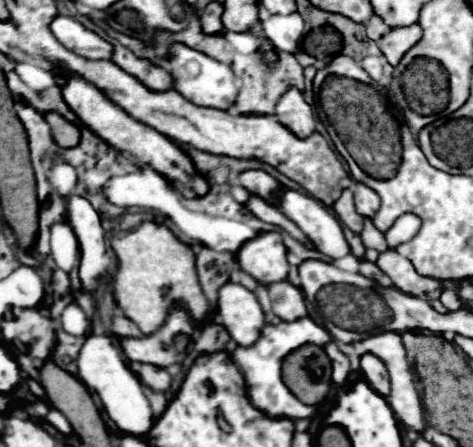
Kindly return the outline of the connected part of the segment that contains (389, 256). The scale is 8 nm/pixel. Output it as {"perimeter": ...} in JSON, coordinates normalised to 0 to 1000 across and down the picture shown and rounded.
{"perimeter":[[[822,557],[822,562],[814,562],[814,566],[801,570],[797,597],[827,620],[827,629],[831,629],[831,638],[839,647],[848,647],[852,655],[877,660],[877,664],[894,664],[899,655],[924,651],[924,647],[932,651],[937,642],[958,647],[958,633],[953,629],[924,629],[924,624],[886,615],[877,606],[873,588],[865,579],[856,579],[856,575],[848,575],[831,557]]]}

